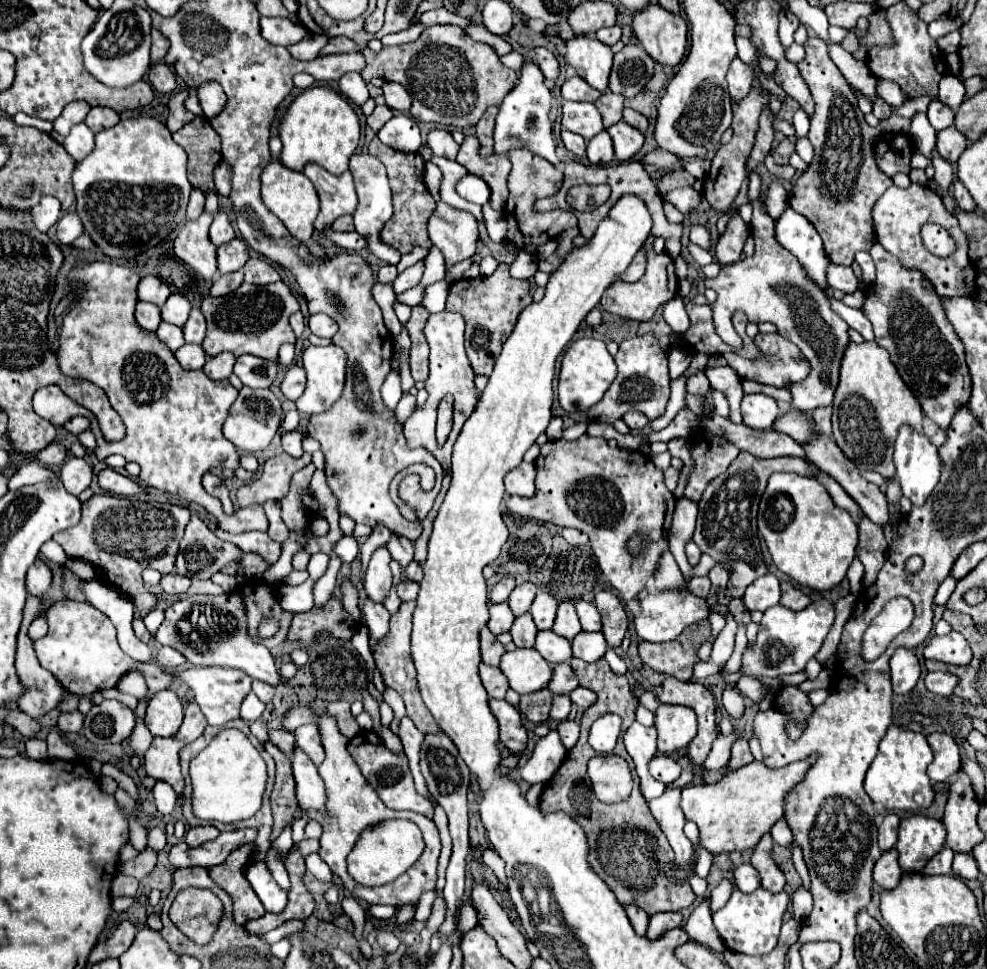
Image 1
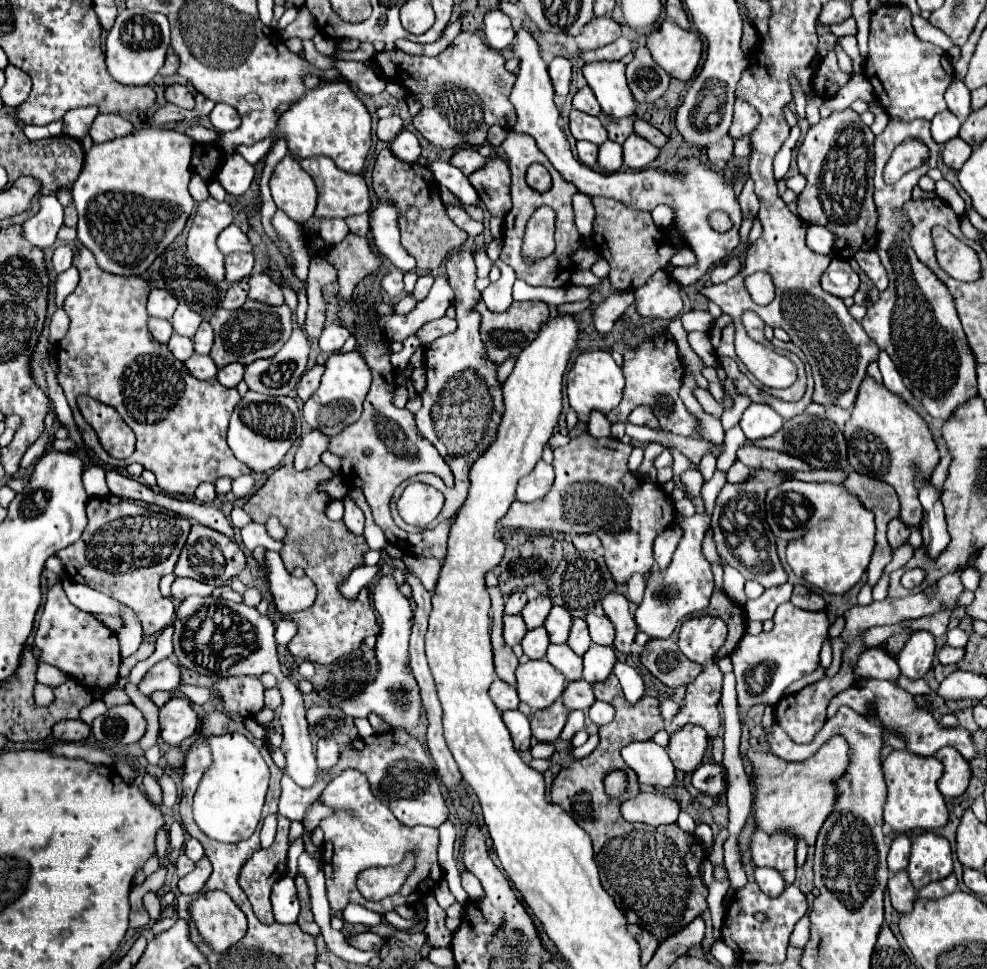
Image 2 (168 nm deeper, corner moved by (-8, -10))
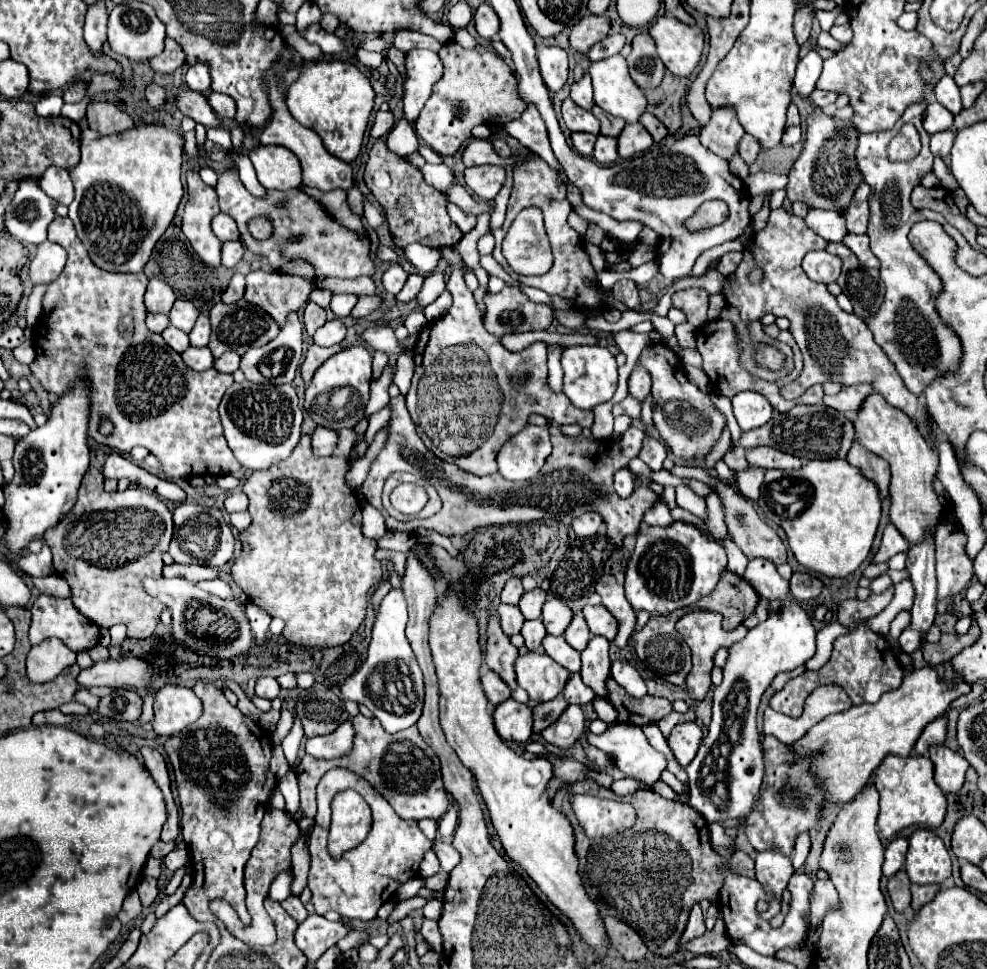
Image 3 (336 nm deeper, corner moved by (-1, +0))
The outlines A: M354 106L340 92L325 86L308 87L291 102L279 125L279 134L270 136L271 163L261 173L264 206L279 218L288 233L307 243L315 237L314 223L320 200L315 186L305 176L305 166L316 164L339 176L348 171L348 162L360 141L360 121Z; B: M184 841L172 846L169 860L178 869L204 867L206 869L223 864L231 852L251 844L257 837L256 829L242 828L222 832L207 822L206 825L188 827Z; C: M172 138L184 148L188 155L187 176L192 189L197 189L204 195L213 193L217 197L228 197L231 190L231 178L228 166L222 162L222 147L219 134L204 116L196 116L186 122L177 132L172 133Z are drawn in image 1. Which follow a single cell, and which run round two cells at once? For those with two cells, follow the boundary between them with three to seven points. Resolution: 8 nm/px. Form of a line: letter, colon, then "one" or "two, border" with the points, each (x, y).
A: two, border (278, 135), (281, 142), (278, 160), (287, 168), (303, 173)
B: two, border (221, 833), (217, 837), (204, 841), (194, 847), (183, 841)
C: two, border (221, 160), (213, 172), (214, 184), (221, 195)

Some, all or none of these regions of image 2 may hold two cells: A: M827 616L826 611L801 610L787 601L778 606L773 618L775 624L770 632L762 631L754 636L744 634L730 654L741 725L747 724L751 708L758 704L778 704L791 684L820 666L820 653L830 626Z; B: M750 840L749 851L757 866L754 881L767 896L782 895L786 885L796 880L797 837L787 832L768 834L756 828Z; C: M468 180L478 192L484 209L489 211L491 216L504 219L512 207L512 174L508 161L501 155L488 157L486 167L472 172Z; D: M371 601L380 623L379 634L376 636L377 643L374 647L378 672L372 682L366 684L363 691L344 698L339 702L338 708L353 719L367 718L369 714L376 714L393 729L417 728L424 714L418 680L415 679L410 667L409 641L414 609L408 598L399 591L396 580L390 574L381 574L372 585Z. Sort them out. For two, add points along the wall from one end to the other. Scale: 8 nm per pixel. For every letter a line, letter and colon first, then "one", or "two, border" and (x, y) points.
A: one
B: two, border (757, 867), (774, 867), (786, 884)
C: one
D: one

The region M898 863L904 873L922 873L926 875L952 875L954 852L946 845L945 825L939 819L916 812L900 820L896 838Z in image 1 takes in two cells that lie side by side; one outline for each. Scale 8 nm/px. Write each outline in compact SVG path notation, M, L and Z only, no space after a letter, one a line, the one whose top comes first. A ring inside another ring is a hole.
M916 812L900 820L894 847L898 853L899 867L904 873L922 873L924 866L932 856L940 852L943 845L946 845L946 829L939 819Z
M943 845L940 852L935 854L924 866L922 874L952 875L952 860L954 852L947 845Z

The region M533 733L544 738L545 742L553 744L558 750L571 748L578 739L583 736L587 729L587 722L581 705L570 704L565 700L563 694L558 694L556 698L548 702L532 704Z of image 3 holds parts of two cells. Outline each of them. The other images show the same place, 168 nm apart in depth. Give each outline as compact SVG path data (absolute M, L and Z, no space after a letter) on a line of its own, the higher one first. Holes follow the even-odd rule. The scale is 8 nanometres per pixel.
M562 693L548 702L532 704L533 733L540 736L545 728L558 721L567 706L568 702Z
M570 704L558 721L545 728L540 737L558 750L571 748L587 729L581 705Z

